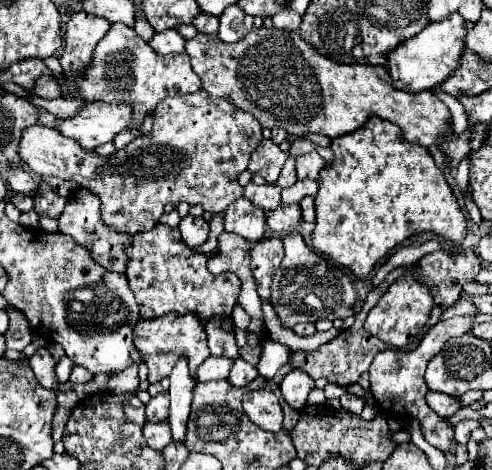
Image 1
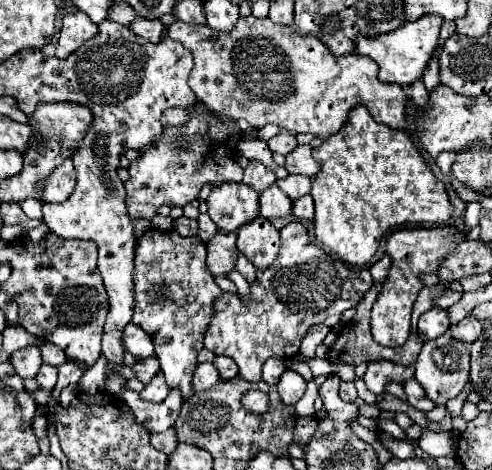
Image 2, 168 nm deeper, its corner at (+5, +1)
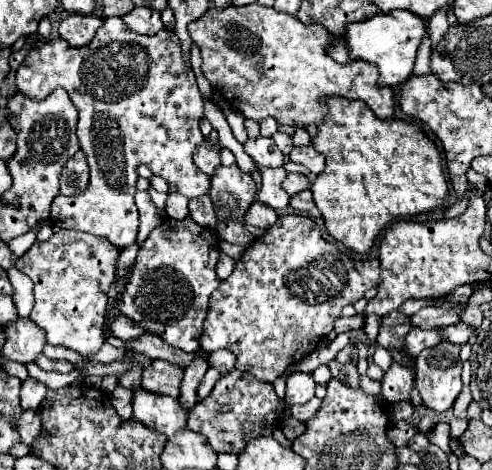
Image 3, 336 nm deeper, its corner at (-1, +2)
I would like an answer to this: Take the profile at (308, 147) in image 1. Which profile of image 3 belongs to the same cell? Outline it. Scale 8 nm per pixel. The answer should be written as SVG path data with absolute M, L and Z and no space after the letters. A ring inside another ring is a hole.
M278 130L278 132L272 136L272 140L274 140L274 142L276 142L276 146L282 150L282 154L286 154L286 156L290 154L290 150L292 150L292 146L294 146L294 144L292 144L292 136L290 136L290 134L286 134L286 132L280 132L280 130Z

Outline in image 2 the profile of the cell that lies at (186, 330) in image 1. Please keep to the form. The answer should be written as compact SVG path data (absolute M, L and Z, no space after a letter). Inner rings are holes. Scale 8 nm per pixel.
M128 323L124 327L124 349L132 353L136 359L144 359L154 355L154 345L152 345L152 335L146 333L142 327Z

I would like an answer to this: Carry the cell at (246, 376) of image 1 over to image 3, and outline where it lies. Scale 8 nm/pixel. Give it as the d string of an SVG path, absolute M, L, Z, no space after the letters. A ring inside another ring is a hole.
M216 350L210 354L208 364L214 366L216 370L220 370L222 374L228 374L230 370L234 370L236 358L234 358L234 354L230 354L230 350Z

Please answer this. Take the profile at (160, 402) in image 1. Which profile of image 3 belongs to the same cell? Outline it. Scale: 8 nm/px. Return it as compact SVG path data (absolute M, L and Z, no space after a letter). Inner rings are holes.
M154 360L152 366L144 368L142 372L142 388L152 394L178 398L182 376L184 370L180 366L174 366L166 360Z

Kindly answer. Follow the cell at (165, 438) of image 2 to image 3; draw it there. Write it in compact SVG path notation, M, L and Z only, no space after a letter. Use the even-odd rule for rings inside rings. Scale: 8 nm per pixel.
M146 390L134 392L132 416L150 430L164 434L166 438L172 438L174 434L184 430L188 420L188 412L182 410L174 398L150 394Z

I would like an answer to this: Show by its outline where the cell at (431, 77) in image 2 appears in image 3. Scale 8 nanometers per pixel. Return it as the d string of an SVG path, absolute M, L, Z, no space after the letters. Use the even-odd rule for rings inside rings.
M440 10L434 18L430 18L428 22L428 32L430 32L430 42L432 42L432 50L440 44L442 36L448 32L448 20L446 20L446 10Z

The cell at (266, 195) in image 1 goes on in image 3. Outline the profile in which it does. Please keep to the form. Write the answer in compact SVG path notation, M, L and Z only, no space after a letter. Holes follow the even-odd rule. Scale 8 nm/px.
M256 138L256 140L248 140L244 144L246 154L254 160L256 168L280 168L284 164L284 154L278 150L278 146L274 146L272 138Z

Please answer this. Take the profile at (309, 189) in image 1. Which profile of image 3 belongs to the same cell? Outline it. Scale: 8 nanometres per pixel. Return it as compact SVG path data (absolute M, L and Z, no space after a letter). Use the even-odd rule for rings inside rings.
M288 174L286 180L282 182L282 188L288 192L288 194L300 194L302 190L308 190L312 186L310 178L304 176L304 174Z

